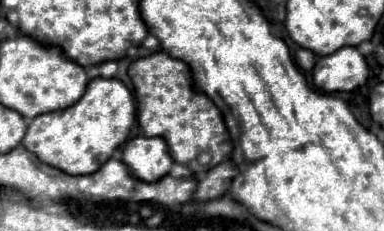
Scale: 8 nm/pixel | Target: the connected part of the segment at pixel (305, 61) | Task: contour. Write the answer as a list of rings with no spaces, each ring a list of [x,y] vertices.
[[[299,49],[299,51],[295,53],[295,63],[297,63],[303,71],[311,71],[311,67],[315,65],[315,55],[313,55],[311,51],[307,51],[307,49]]]

